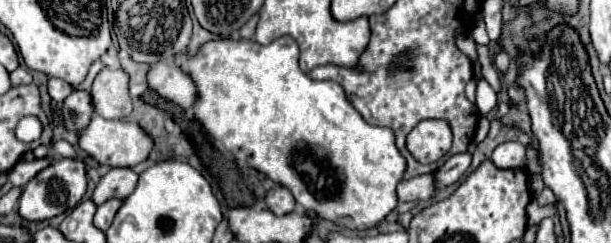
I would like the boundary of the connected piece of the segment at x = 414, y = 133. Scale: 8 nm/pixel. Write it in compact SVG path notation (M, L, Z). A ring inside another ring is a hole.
M423 120L407 136L407 148L417 162L435 162L451 148L451 128L445 120Z

